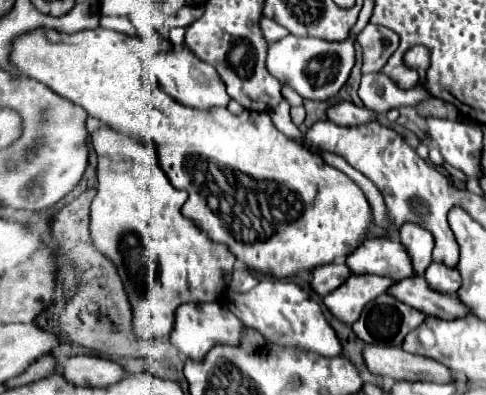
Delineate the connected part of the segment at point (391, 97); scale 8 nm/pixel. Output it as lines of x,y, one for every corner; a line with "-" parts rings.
382,74
362,76
358,96
362,98
362,102
368,110
382,112
382,114
386,114
392,108
400,108
400,106
416,106
418,102
428,98
428,94
422,88
404,92
390,78
382,76

